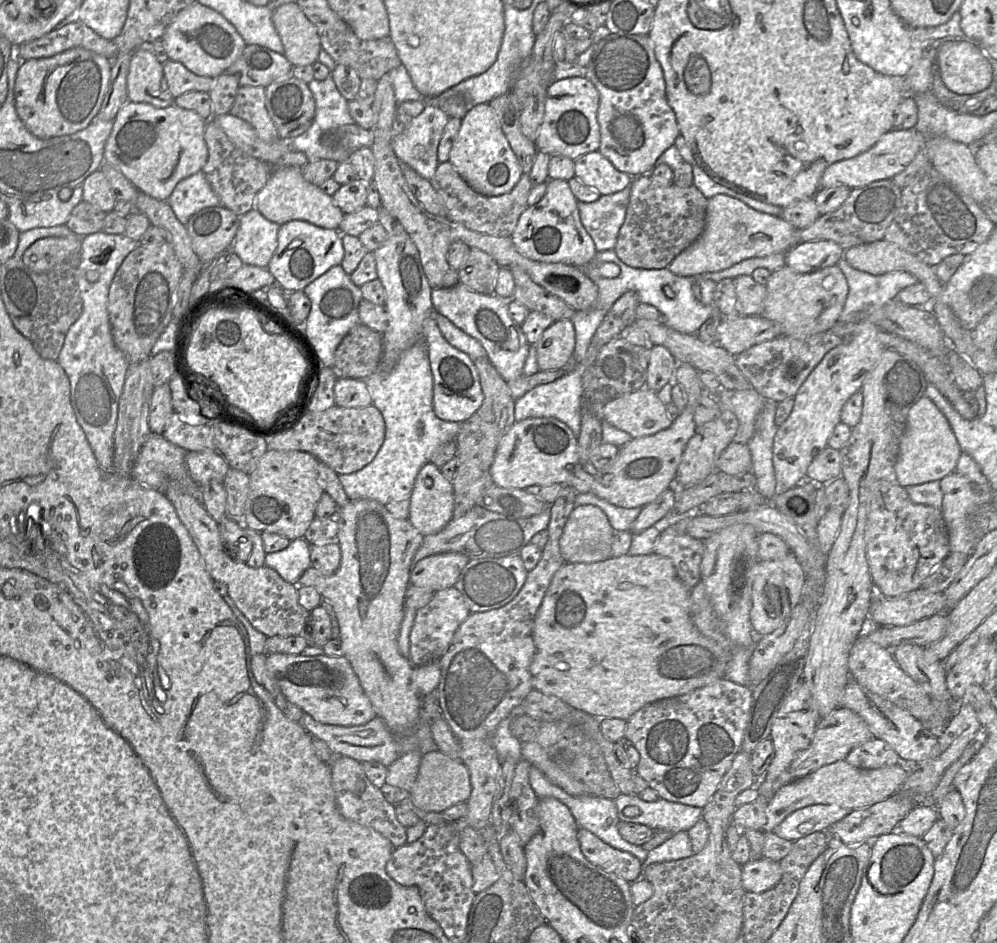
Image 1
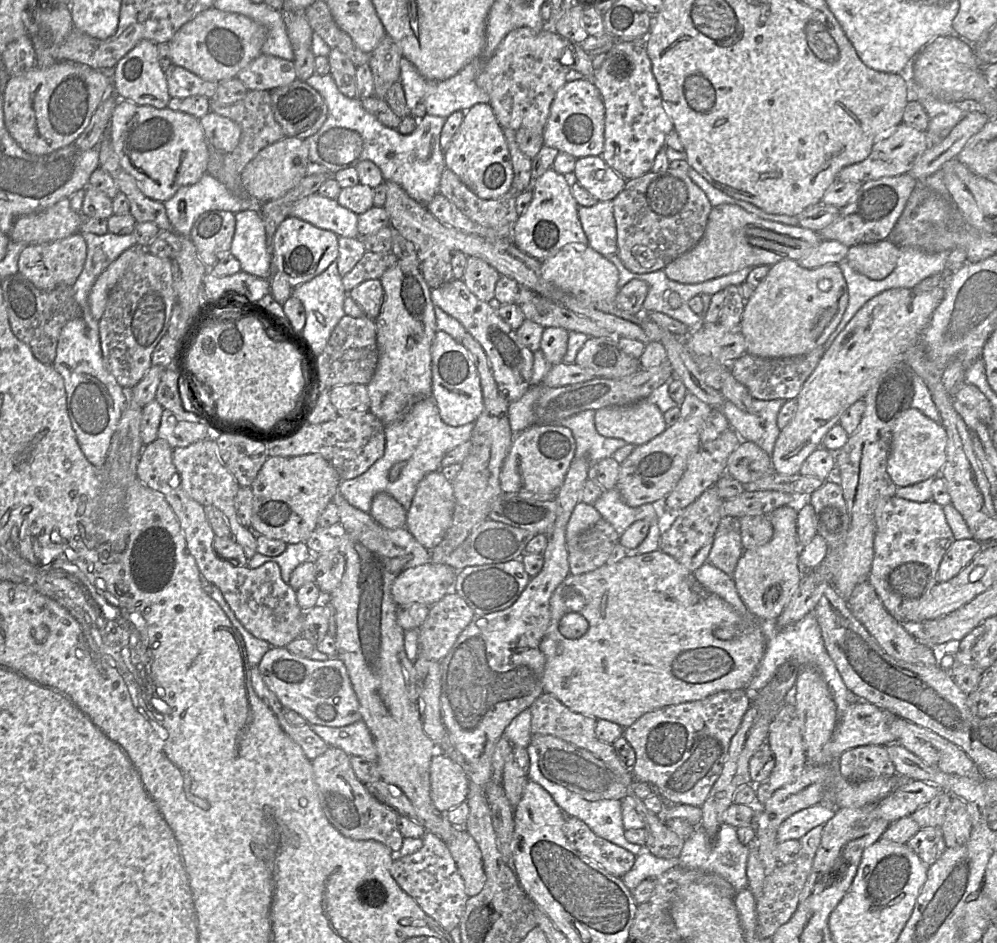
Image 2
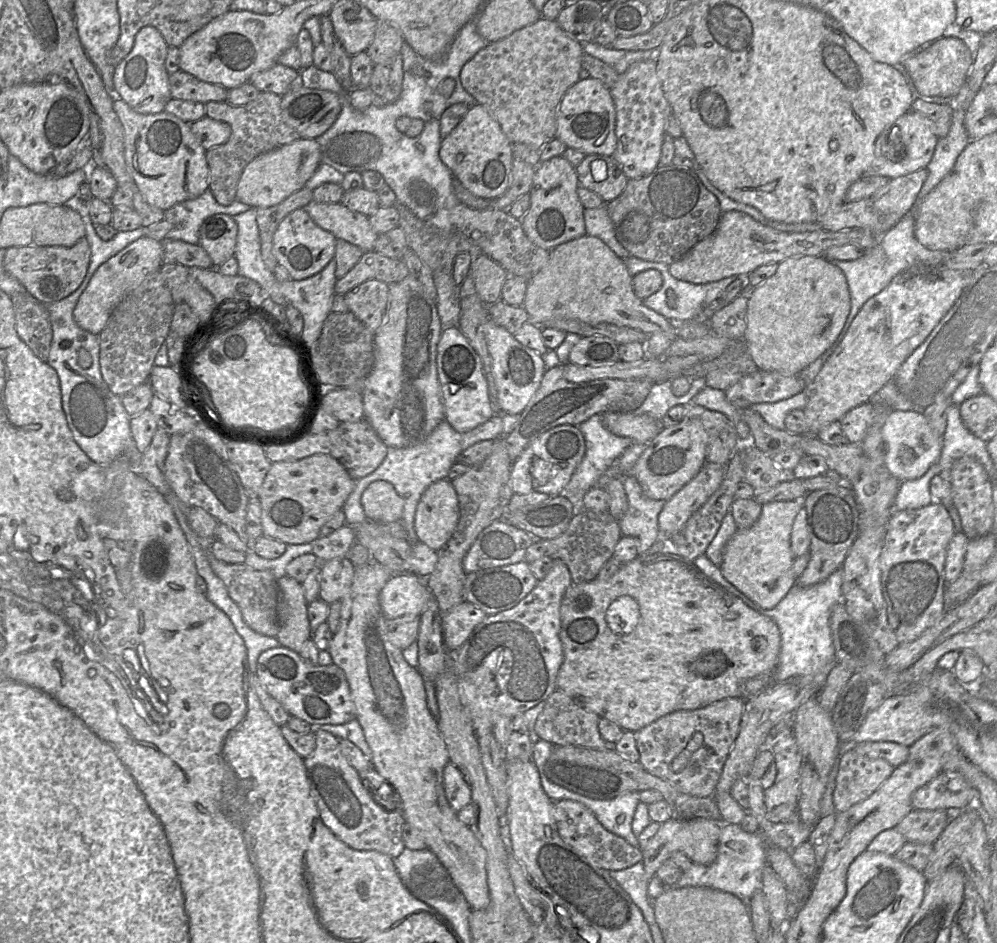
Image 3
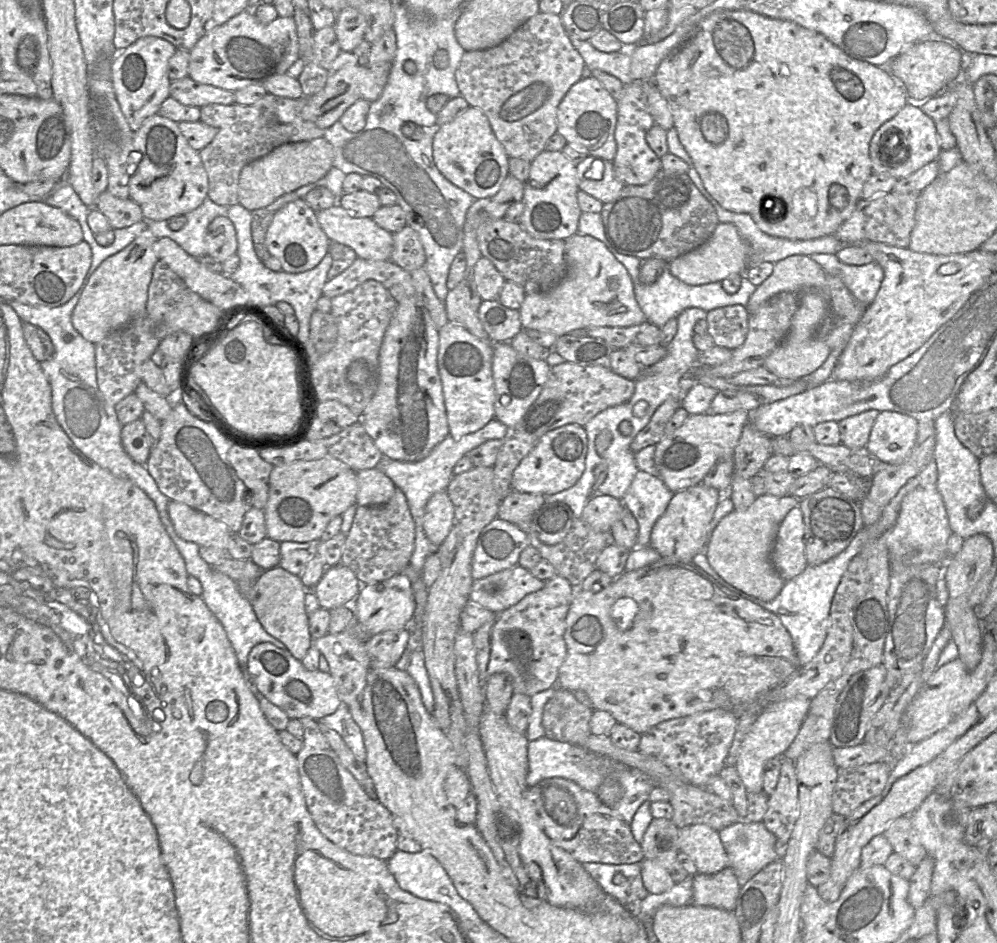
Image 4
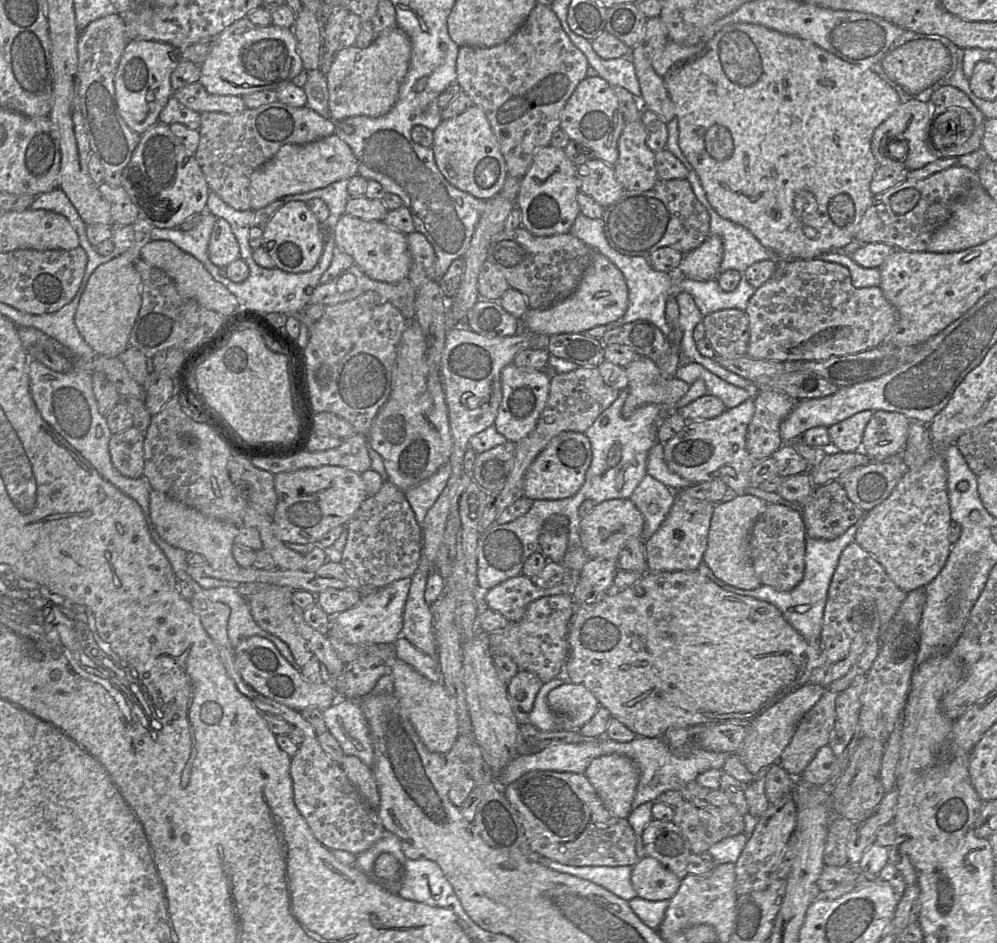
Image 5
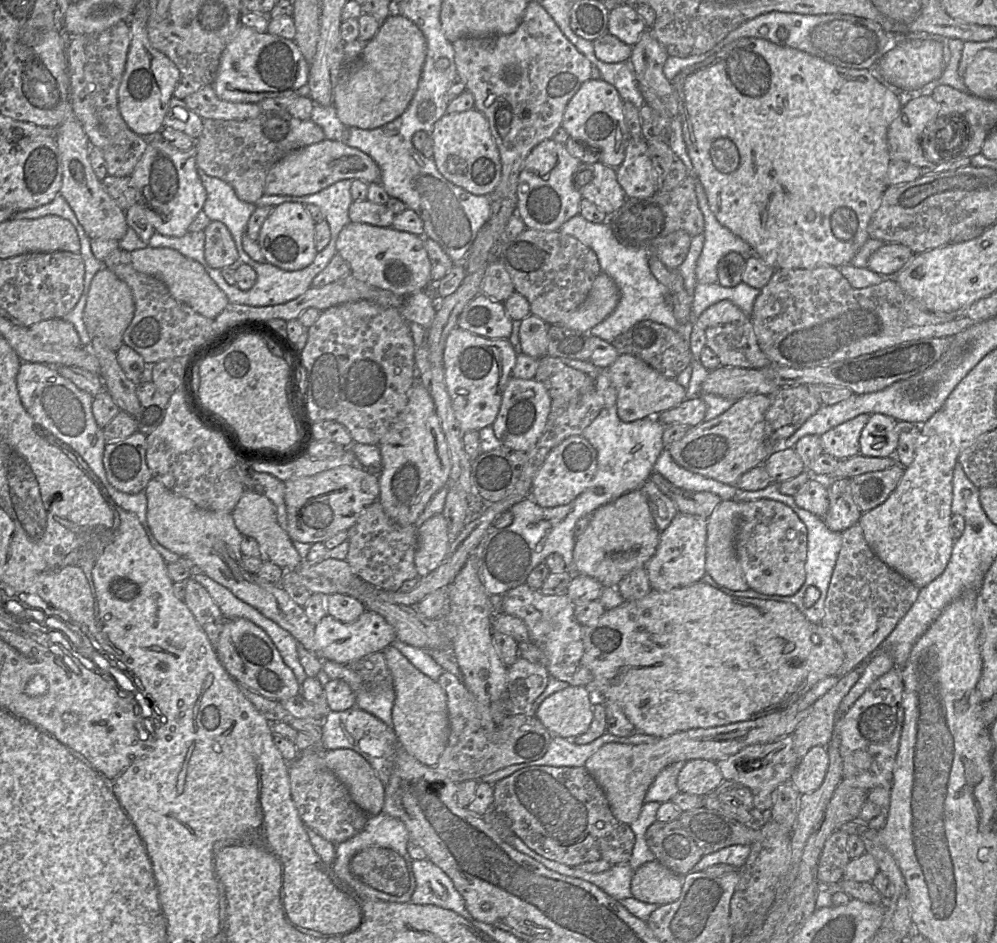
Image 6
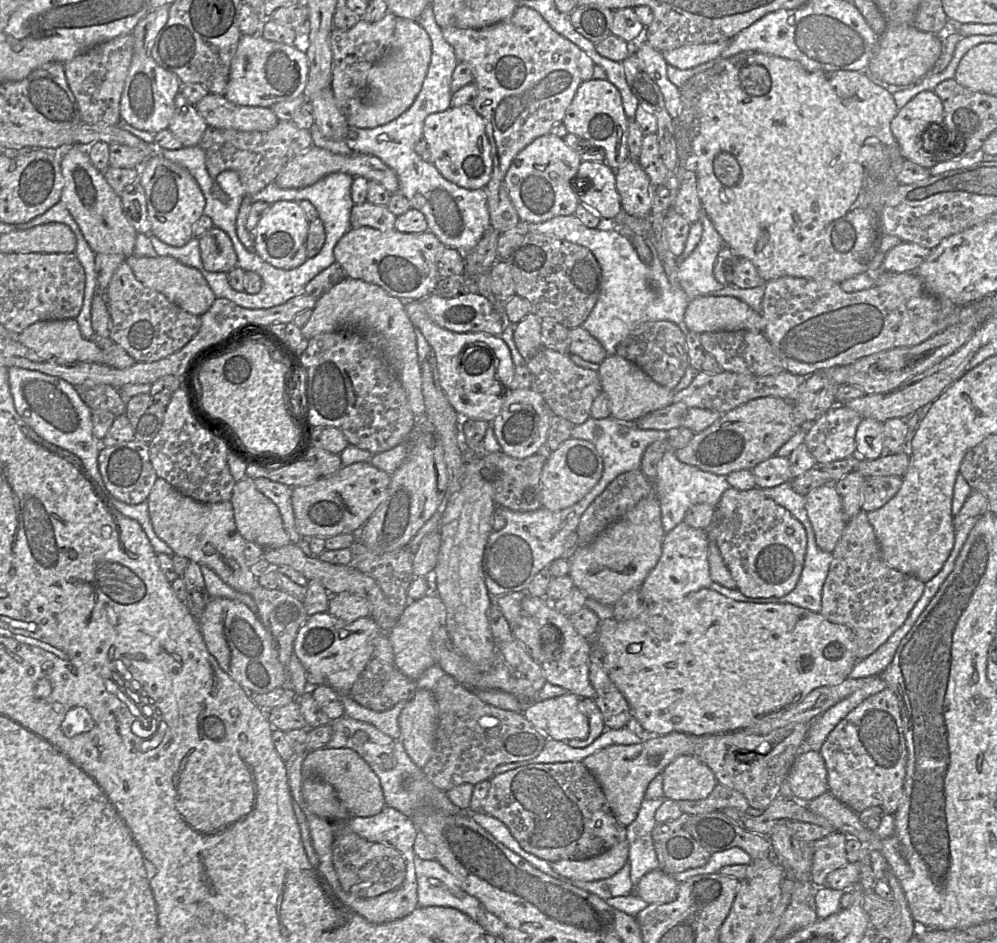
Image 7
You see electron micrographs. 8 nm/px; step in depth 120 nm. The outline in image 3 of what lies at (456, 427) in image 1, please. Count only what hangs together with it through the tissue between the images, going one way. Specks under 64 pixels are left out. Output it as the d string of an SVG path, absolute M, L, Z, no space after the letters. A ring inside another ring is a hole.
M494 414L488 421L467 432L457 432L446 419L443 419L423 442L407 448L388 447L387 455L380 466L371 474L355 481L355 487L342 508L346 524L356 526L367 519L361 504L362 493L374 481L388 481L404 501L402 521L406 529L406 540L410 546L416 544L419 539L414 529L415 513L427 487L448 477L451 466L462 451L479 441L496 440L502 436L504 436L502 414Z

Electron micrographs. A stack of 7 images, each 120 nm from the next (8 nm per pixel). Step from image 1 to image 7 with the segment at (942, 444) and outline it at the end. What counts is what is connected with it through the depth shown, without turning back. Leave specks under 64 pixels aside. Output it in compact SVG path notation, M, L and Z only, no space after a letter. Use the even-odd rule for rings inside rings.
M863 418L856 435L856 455L864 459L875 459L885 453L883 445L883 423L873 418Z

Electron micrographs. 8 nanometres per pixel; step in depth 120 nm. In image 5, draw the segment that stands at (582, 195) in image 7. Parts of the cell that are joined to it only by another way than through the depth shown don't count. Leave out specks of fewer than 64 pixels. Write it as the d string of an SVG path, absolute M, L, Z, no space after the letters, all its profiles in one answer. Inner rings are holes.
M595 157L577 166L577 178L580 191L591 196L602 207L616 202L625 191L615 177L614 168Z

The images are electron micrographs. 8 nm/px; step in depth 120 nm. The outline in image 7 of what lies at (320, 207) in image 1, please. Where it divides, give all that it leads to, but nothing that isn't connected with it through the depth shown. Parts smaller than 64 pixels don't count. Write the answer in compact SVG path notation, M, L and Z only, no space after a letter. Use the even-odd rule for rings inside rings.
M360 227L350 229L339 240L334 249L334 257L348 278L376 284L403 301L420 301L435 293L440 280L438 262L444 248L430 231L403 233Z

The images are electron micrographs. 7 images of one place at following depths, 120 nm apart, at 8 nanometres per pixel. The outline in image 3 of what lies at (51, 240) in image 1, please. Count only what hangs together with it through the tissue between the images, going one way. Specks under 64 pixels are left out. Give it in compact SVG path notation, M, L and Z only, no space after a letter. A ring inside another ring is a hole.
M85 237L71 247L64 246L19 246L6 248L3 267L17 279L31 296L42 304L60 301L83 282L90 264L91 248Z

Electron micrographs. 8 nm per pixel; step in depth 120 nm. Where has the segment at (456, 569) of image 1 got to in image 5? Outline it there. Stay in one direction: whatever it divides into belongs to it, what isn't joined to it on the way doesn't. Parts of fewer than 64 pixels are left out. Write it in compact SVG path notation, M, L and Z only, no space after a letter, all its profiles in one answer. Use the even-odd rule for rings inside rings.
M403 578L361 596L352 608L331 616L339 630L339 637L354 645L394 643L403 627L403 612L411 585L411 578Z

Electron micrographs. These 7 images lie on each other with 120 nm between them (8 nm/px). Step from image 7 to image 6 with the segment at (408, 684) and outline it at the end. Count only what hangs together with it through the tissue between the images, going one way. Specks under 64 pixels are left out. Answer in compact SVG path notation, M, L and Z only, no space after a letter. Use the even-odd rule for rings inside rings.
M383 652L368 654L346 666L361 677L367 690L373 694L394 690L393 678Z

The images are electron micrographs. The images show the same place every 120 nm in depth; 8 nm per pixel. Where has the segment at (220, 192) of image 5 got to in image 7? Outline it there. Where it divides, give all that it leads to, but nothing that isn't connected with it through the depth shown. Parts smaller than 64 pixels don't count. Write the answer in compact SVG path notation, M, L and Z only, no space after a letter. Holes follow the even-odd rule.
M279 121L273 129L263 132L213 129L213 138L213 145L206 150L209 175L214 179L225 170L237 172L246 196L252 196L275 182L292 158L313 147L310 130L298 128L293 121Z

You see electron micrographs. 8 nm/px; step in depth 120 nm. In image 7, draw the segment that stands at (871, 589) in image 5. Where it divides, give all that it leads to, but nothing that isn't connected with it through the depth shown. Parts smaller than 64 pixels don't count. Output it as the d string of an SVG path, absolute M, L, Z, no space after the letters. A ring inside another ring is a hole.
M861 509L847 521L833 551L820 611L828 621L851 630L858 660L874 653L905 622L925 586L925 582L915 576L893 569L884 562L867 513Z

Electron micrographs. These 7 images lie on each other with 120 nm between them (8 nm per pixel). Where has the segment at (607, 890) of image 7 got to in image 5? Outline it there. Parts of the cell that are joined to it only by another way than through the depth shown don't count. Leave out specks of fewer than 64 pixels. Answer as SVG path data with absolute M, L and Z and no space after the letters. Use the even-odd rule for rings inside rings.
M541 856L538 863L552 870L557 869L559 873L591 881L627 902L637 896L631 884L633 866L572 867Z

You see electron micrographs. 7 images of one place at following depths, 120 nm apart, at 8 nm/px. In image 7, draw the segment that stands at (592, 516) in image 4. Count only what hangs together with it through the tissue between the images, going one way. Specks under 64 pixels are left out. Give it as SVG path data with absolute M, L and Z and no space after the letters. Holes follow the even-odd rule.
M652 494L608 526L591 543L576 549L569 560L569 575L574 587L588 598L614 607L626 592L640 588L656 566L662 553L665 534L660 504L655 494Z

